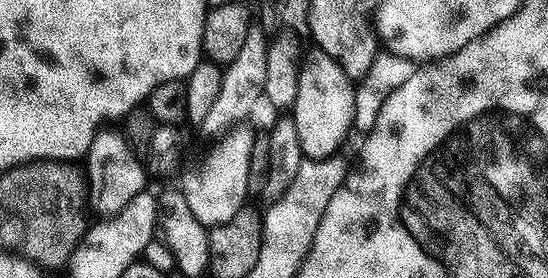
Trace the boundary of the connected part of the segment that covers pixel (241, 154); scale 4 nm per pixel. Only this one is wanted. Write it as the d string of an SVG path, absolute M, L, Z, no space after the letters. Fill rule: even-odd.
M238 125L220 136L216 143L200 161L193 177L193 181L189 181L183 186L186 195L186 201L189 207L193 209L193 213L197 215L197 219L203 225L214 227L221 223L228 222L229 219L236 214L237 211L246 206L245 199L249 197L249 183L251 181L253 171L253 153L256 132L247 128L247 125Z

